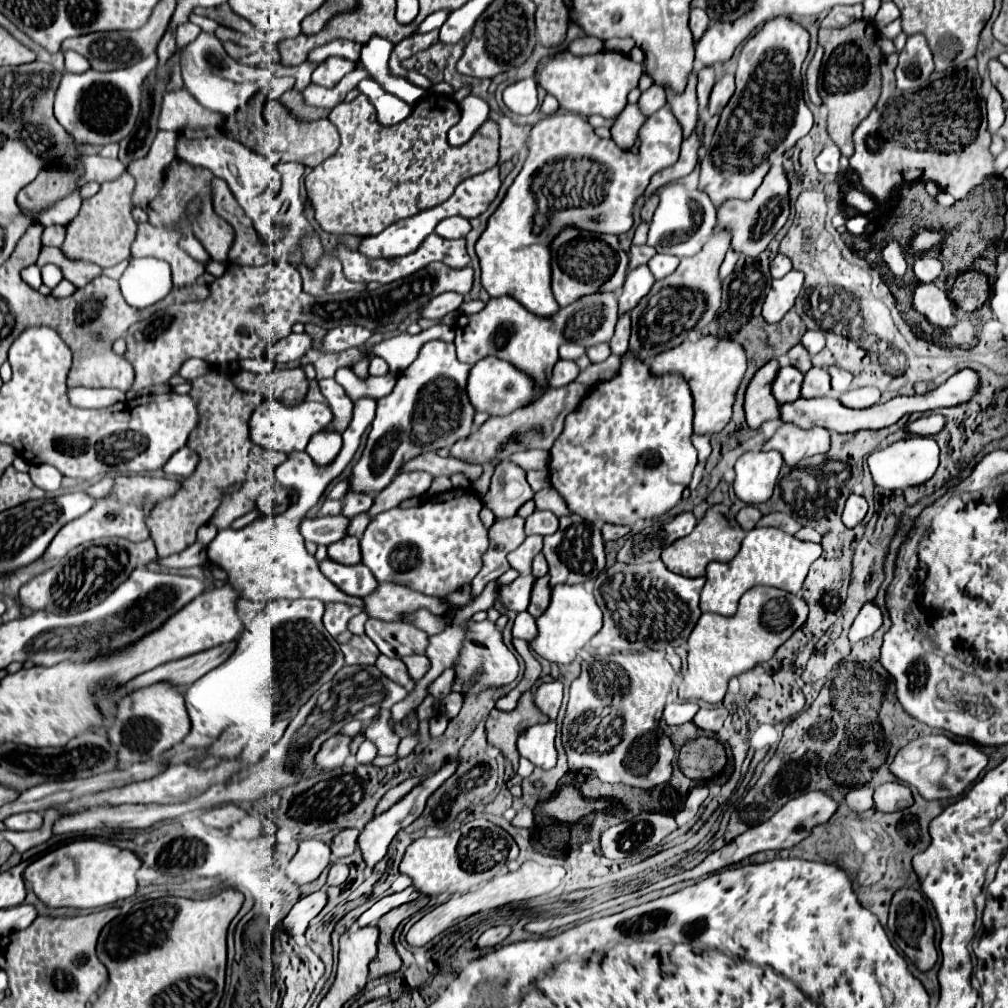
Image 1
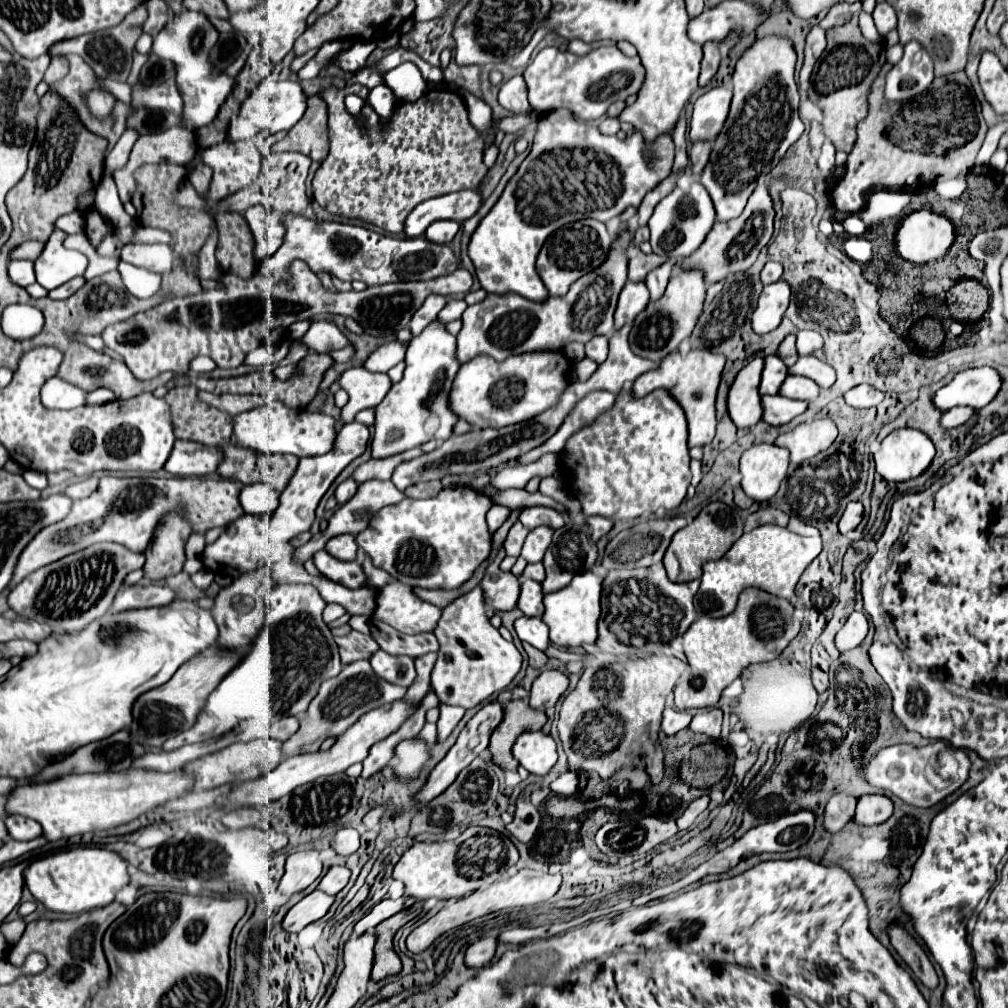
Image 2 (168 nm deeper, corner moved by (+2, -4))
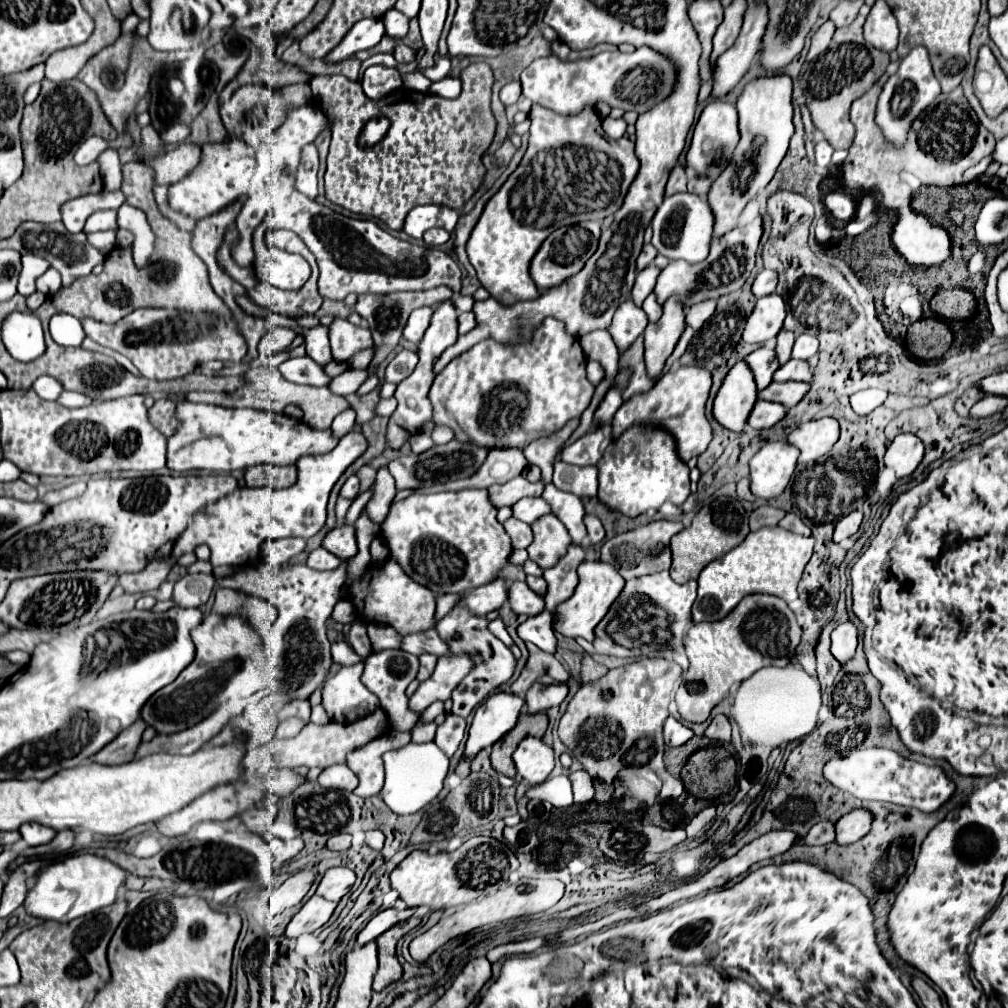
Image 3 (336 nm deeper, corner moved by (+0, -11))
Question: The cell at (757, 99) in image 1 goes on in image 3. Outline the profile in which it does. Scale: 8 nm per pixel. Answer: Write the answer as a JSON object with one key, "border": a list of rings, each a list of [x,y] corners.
{"border":[[[778,74],[748,82],[736,102],[736,108],[740,116],[740,142],[734,150],[732,162],[720,172],[708,192],[708,204],[716,216],[714,236],[722,236],[736,226],[748,200],[760,190],[760,186],[766,186],[772,180],[778,164],[788,150],[790,138],[794,136],[792,78],[788,74]]]}

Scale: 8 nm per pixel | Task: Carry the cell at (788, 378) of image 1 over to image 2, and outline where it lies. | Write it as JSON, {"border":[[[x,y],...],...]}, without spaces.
{"border":[[[776,355],[764,357],[764,371],[760,381],[760,393],[762,395],[778,395],[780,385],[786,379],[786,365]]]}

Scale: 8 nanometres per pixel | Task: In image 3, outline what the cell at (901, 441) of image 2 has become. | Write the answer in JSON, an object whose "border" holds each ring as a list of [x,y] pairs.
{"border":[[[898,434],[884,454],[884,464],[896,472],[896,478],[908,478],[924,460],[924,444],[912,434]]]}

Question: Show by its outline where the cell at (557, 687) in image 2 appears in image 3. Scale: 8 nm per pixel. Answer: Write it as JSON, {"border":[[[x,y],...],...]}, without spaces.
{"border":[[[536,682],[536,684],[532,684],[532,688],[526,694],[526,706],[528,706],[528,712],[532,712],[532,714],[546,712],[552,706],[560,706],[566,696],[568,696],[566,684],[544,686],[544,684]]]}

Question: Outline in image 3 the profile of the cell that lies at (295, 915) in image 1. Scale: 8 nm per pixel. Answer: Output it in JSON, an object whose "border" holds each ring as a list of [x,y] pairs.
{"border":[[[314,894],[300,908],[300,912],[290,920],[290,924],[286,928],[286,936],[288,938],[298,938],[304,932],[314,932],[314,930],[322,928],[330,920],[334,908],[336,908],[334,902],[328,902],[328,900],[324,900],[324,898],[320,898],[320,896]]]}

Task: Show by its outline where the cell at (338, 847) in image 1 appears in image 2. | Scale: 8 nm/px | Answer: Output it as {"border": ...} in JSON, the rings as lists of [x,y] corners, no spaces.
{"border":[[[344,827],[344,829],[336,831],[336,837],[334,837],[334,841],[332,841],[332,849],[334,849],[336,853],[350,855],[350,853],[354,853],[358,847],[360,847],[360,841],[358,841],[358,831],[356,831],[356,829]]]}

